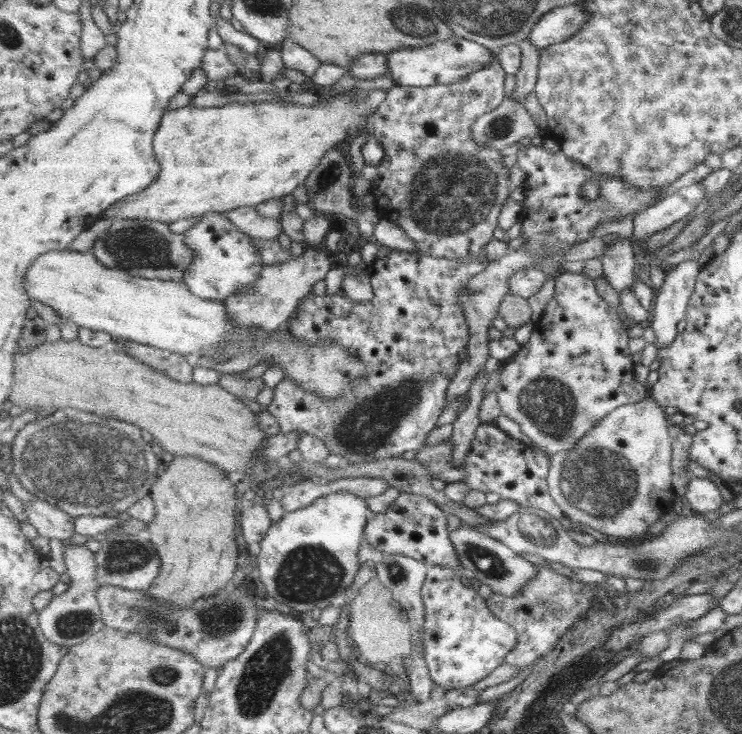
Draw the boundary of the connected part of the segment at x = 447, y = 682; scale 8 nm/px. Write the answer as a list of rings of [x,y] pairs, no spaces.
[[[431,566],[422,592],[426,608],[423,632],[426,661],[431,679],[446,692],[473,687],[487,678],[495,668],[506,663],[508,654],[518,643],[517,631],[497,618],[488,607],[486,598],[459,579],[462,573],[448,566]]]

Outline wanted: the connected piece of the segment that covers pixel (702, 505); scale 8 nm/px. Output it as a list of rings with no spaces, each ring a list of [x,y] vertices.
[[[690,478],[684,490],[686,509],[697,513],[717,510],[723,503],[719,489],[705,478]]]

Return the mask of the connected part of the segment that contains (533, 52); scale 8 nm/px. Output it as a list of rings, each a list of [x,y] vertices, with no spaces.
[[[529,38],[521,41],[519,46],[522,48],[522,65],[516,74],[516,86],[511,98],[523,102],[534,96],[540,73],[541,50]]]

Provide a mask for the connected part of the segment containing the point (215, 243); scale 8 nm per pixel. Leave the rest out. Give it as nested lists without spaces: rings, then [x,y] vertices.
[[[211,213],[199,218],[198,222],[184,233],[185,242],[196,253],[195,261],[185,271],[183,282],[193,294],[209,300],[223,301],[241,289],[253,286],[265,270],[265,260],[261,259],[253,238],[235,227],[223,213]]]

